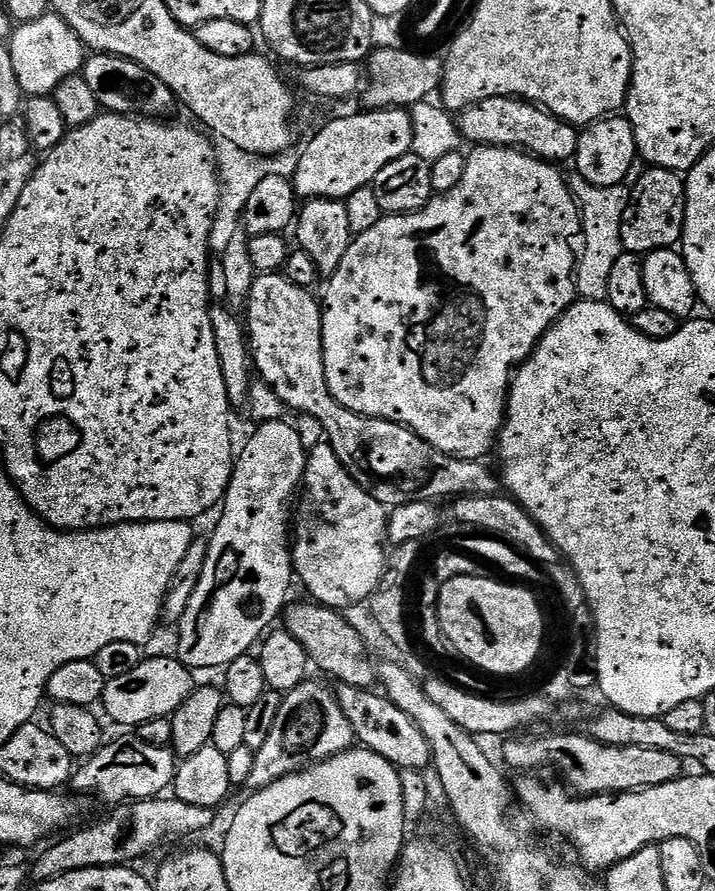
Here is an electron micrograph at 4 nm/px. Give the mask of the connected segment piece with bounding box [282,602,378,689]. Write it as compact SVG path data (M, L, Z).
M315 602L293 603L283 613L282 624L290 635L306 650L309 661L316 664L328 676L336 679L337 685L371 689L378 680L378 668L372 665L372 656L360 637L360 632L335 608L325 608Z

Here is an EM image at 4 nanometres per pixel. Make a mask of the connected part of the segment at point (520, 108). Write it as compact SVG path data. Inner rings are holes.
M495 96L465 108L459 113L458 125L467 143L485 148L518 148L529 156L549 162L571 161L578 150L580 132L577 125L559 120L535 103L511 96Z

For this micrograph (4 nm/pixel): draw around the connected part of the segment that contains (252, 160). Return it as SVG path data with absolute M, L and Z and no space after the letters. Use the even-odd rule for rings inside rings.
M219 141L214 148L214 162L217 166L217 176L220 177L220 200L218 210L212 222L211 242L209 249L220 255L230 246L230 241L234 234L239 232L243 212L246 202L250 200L250 195L254 194L254 189L258 182L268 177L286 177L291 179L298 170L300 155L297 151L290 150L280 153L277 156L255 156L251 152L242 150L240 146L235 146L232 142Z

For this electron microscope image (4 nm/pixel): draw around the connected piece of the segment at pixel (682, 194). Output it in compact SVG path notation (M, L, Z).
M649 167L640 177L635 177L636 184L631 185L632 197L626 206L626 214L622 218L622 246L626 252L647 254L663 248L676 248L684 236L684 219L686 218L686 190L684 180L677 173L665 168Z

